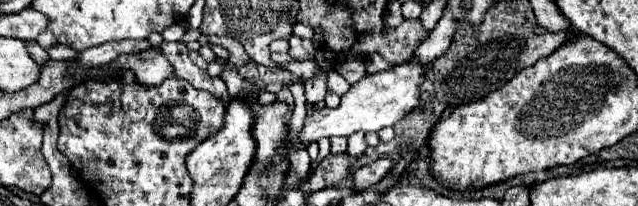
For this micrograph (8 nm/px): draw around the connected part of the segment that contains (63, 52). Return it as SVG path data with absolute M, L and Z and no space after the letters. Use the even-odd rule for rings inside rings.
M58 44L58 50L48 54L52 60L76 60L76 52L70 50L70 46L62 46L62 44Z

